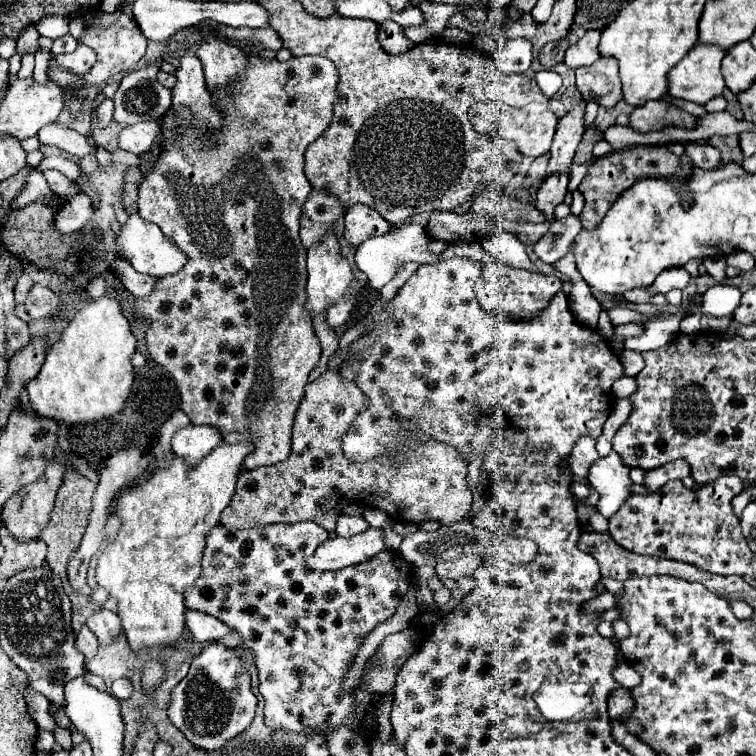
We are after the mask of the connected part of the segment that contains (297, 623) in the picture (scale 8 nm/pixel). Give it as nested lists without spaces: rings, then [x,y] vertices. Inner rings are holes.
[[[316,522],[296,524],[270,524],[268,528],[252,528],[240,532],[228,532],[224,526],[216,526],[206,538],[206,550],[202,556],[202,574],[192,588],[188,588],[186,608],[210,614],[232,630],[242,634],[244,648],[256,656],[256,668],[260,678],[260,694],[266,700],[264,724],[270,728],[284,728],[296,734],[318,732],[328,736],[340,726],[352,724],[356,708],[354,692],[344,692],[342,682],[354,664],[360,638],[366,636],[366,628],[374,628],[396,612],[398,602],[412,586],[412,566],[398,558],[398,554],[384,550],[362,564],[316,572],[306,568],[306,556],[324,542],[328,532]]]

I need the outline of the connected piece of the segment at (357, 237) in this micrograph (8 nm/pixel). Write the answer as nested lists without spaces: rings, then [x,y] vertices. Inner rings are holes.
[[[366,204],[350,206],[346,210],[344,224],[346,224],[344,238],[354,246],[360,246],[364,240],[386,234],[390,230],[390,224],[376,210],[368,208]]]

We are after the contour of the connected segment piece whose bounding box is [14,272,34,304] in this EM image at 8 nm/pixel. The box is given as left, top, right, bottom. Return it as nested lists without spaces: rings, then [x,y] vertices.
[[[22,272],[22,274],[20,274],[20,278],[18,278],[18,282],[16,282],[16,288],[14,288],[14,292],[16,292],[16,302],[18,302],[18,304],[22,304],[22,302],[24,302],[26,294],[30,292],[30,288],[32,288],[32,286],[34,286],[32,278],[30,278],[26,272]]]

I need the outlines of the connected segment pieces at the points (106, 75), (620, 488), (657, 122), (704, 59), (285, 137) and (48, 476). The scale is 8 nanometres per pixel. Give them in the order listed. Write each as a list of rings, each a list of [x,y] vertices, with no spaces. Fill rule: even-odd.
[[[118,12],[118,20],[110,28],[86,28],[82,44],[90,46],[98,54],[94,68],[84,76],[84,84],[106,84],[112,76],[130,70],[144,56],[148,42],[140,32],[136,20],[132,20],[132,16],[124,12]]]
[[[614,450],[608,456],[592,462],[588,480],[600,494],[598,512],[604,518],[610,518],[620,508],[620,504],[624,504],[624,500],[632,494],[632,480],[628,478],[628,472],[630,470],[624,468],[624,464],[620,464],[620,456]]]
[[[650,100],[644,108],[634,108],[630,114],[630,126],[638,132],[662,130],[668,126],[692,130],[698,126],[696,116],[684,112],[680,106],[664,100]]]
[[[696,44],[668,74],[670,96],[706,104],[724,94],[724,78],[720,64],[728,50],[714,44]]]
[[[250,56],[248,64],[252,64],[252,68],[248,68],[248,76],[244,76],[244,80],[240,80],[240,84],[236,84],[236,88],[232,88],[228,96],[212,94],[212,102],[216,110],[226,120],[224,128],[210,136],[214,142],[208,140],[204,146],[200,146],[198,138],[192,138],[186,128],[180,128],[180,134],[176,136],[176,140],[160,152],[160,158],[154,170],[140,184],[138,214],[148,222],[158,224],[164,236],[168,236],[174,244],[178,244],[180,250],[188,256],[188,262],[184,264],[180,272],[156,280],[156,292],[152,292],[148,300],[136,300],[136,312],[148,322],[146,348],[152,360],[162,364],[168,372],[182,372],[182,378],[174,378],[174,382],[180,390],[180,400],[184,400],[182,410],[188,416],[252,416],[252,420],[244,424],[244,436],[248,436],[246,442],[254,446],[254,450],[244,458],[244,468],[252,470],[258,466],[278,464],[280,460],[288,458],[294,412],[298,408],[298,402],[304,396],[308,374],[320,360],[320,342],[312,330],[312,320],[308,312],[304,312],[306,248],[302,246],[300,236],[298,236],[298,218],[310,194],[310,182],[304,174],[304,150],[308,148],[308,144],[312,144],[312,140],[322,136],[328,124],[332,122],[334,104],[338,102],[338,92],[336,92],[338,70],[334,62],[324,56],[300,56],[300,58],[290,58],[286,62],[278,62],[278,60],[264,62],[258,56]]]
[[[58,454],[52,464],[48,464],[48,468],[44,470],[44,476],[40,476],[40,480],[24,486],[16,496],[12,496],[12,500],[8,500],[8,504],[4,504],[2,508],[2,522],[6,526],[6,530],[20,542],[28,542],[28,540],[36,540],[40,538],[42,530],[46,528],[48,520],[50,520],[50,512],[52,512],[52,504],[56,498],[56,490],[60,488],[60,476],[64,476],[64,464],[72,464],[74,460],[70,454]]]

